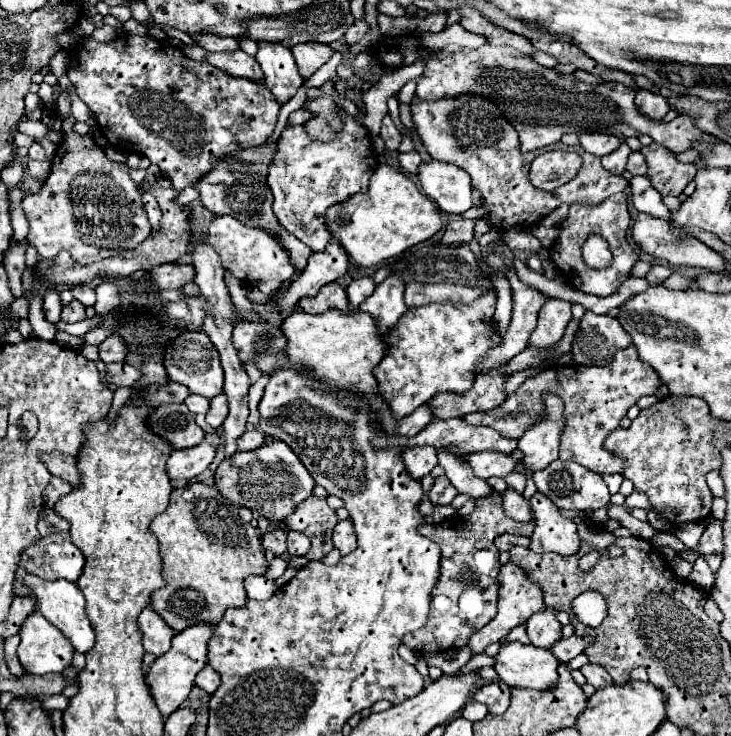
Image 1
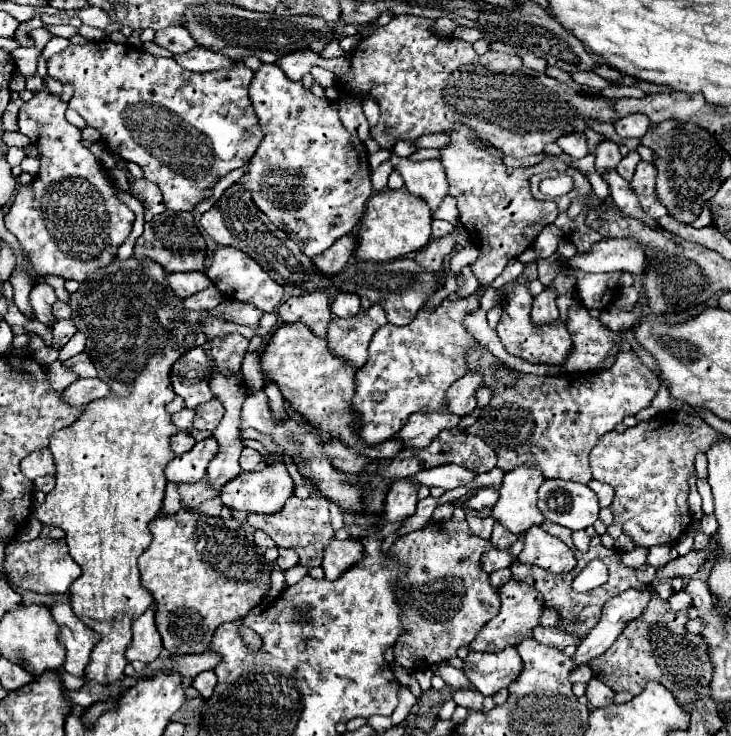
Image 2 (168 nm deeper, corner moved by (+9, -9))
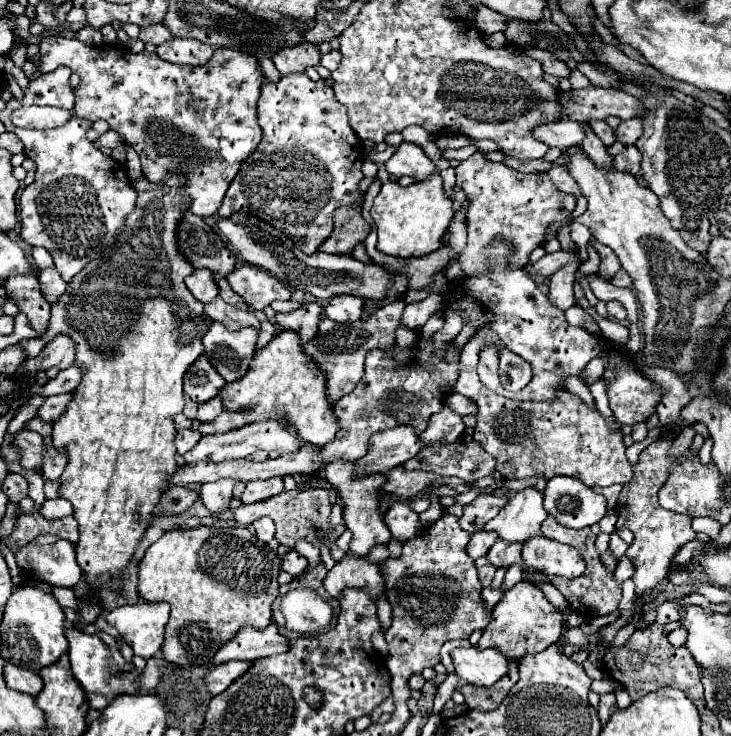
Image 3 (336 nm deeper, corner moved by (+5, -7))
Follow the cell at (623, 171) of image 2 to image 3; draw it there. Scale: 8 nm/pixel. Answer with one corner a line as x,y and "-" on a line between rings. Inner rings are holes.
626,146
624,152
614,156
614,166
616,170
624,170
624,172
630,172
632,176
638,176
640,160
642,160
642,154
634,146

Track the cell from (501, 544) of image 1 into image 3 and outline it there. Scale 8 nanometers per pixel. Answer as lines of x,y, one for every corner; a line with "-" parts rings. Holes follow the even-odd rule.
486,556
478,558
474,564
476,564
476,570
480,572
480,584
482,584
482,588
488,588
490,582
492,582
492,578
494,578
494,574
496,574
496,568
486,560

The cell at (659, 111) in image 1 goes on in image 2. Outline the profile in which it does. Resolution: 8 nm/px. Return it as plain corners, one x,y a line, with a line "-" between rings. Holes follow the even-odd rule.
628,114
624,118
620,118
616,124
614,124
616,132
626,138
626,136
632,136
632,138
642,138
648,128
650,128
650,122
644,114

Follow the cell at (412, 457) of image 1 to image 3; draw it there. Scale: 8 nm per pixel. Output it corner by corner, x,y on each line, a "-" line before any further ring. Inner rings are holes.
394,502
384,516
384,522
392,532
392,538
396,538
402,544
412,540
412,536
418,536
422,528
418,514
408,506
408,502

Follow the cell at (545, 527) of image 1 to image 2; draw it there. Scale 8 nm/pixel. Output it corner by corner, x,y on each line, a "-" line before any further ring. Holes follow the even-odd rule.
532,526
526,532
524,550
518,556
518,562
536,564
552,574
564,574
576,566
574,552
560,538
548,534
540,526

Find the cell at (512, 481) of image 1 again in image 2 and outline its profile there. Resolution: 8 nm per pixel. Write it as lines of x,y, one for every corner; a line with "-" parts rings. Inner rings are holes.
478,488
478,492
468,500
468,506
474,510
492,508
498,502
498,488

